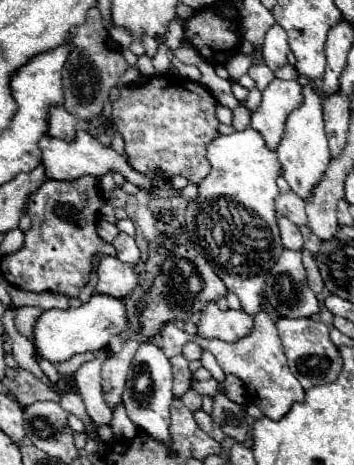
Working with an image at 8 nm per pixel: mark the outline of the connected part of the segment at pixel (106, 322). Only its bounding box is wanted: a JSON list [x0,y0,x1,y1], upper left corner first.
[33,293,127,363]

